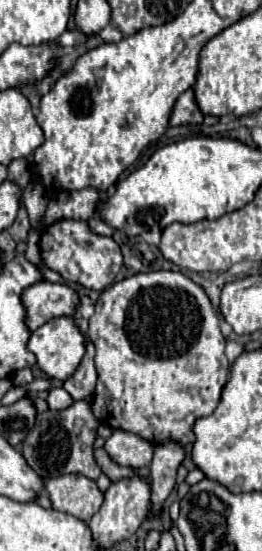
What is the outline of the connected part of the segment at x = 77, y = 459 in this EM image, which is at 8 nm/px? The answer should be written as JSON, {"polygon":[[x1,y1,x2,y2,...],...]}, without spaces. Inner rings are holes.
{"polygon":[[85,400,73,402,65,410,39,412,35,428,23,440,23,456,29,462,29,466,43,478,55,478,61,474,77,472,97,480,101,476,101,468,93,454,97,428,99,428,99,420,93,416,91,404]]}

